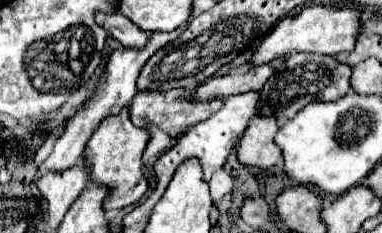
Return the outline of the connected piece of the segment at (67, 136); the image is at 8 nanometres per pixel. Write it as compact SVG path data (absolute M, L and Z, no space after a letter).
M179 27L179 31L171 31L171 33L153 31L153 33L151 33L151 39L147 41L147 47L141 47L141 49L135 49L135 47L129 49L129 47L125 47L125 49L113 51L113 55L111 55L111 59L109 59L109 63L107 63L107 69L105 69L105 81L97 87L97 91L95 91L93 97L85 103L85 107L81 107L81 109L77 111L77 115L67 123L63 135L57 139L57 143L55 143L55 147L53 147L53 151L51 151L51 155L49 155L49 157L43 161L43 165L39 167L37 179L43 177L43 175L47 175L47 173L67 171L67 169L71 169L71 167L81 159L81 153L83 153L83 149L85 149L85 145L87 145L87 139L91 139L91 135L93 135L93 131L99 127L99 123L101 123L105 117L109 117L109 115L119 115L119 111L121 111L123 107L127 107L129 101L135 97L135 93L137 93L135 81L137 81L137 77L139 77L139 71L141 71L143 65L147 63L147 59L149 59L155 51L159 51L161 47L165 47L169 41L177 39L177 37L181 35L181 31L183 31L181 27Z

